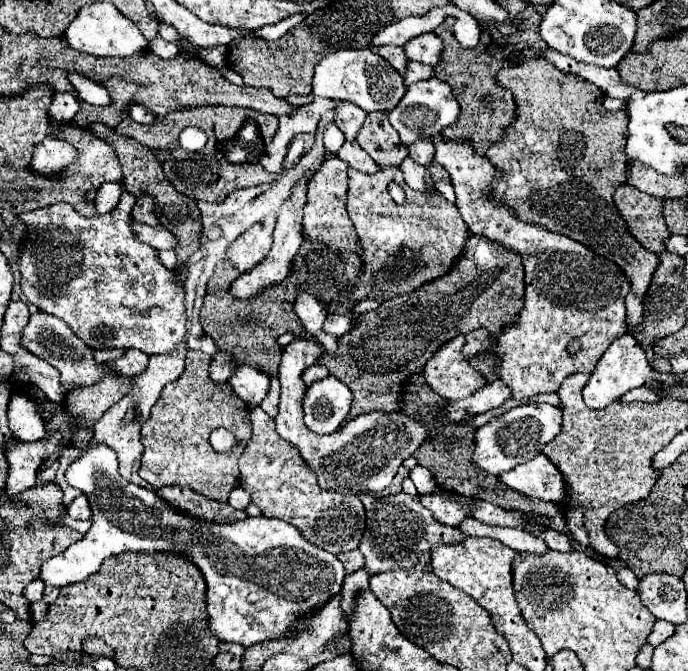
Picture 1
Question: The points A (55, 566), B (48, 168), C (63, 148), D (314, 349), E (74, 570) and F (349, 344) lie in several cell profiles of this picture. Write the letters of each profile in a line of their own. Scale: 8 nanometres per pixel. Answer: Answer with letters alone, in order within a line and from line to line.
A E
B C
D
F

